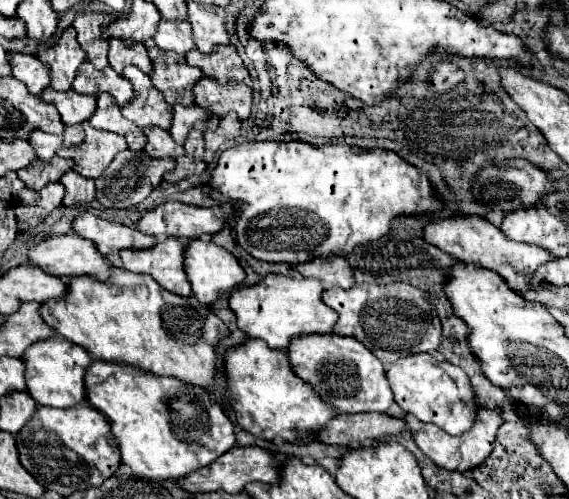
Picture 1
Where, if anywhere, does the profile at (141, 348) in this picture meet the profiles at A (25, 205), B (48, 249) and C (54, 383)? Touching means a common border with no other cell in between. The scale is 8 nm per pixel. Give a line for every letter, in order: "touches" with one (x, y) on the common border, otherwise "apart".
A: apart
B: touches (91, 275)
C: touches (75, 343)

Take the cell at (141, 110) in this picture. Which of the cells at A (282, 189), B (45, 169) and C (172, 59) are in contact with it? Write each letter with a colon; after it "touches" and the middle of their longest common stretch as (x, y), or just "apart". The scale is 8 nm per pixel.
A: apart
B: apart
C: touches (159, 90)

